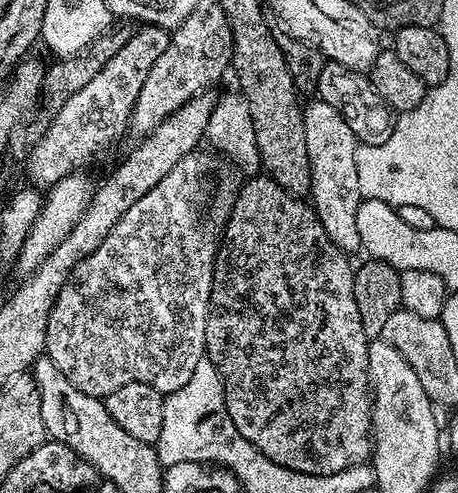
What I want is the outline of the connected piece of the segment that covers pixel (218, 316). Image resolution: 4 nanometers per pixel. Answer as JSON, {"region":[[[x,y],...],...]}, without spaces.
{"region":[[[253,175],[249,181],[237,190],[237,198],[231,207],[229,217],[223,226],[223,236],[217,246],[217,257],[213,261],[213,286],[209,300],[207,315],[207,331],[205,332],[205,357],[219,371],[219,379],[223,383],[227,411],[231,415],[231,423],[254,445],[264,457],[271,459],[284,469],[296,473],[311,475],[335,475],[339,471],[347,471],[347,467],[366,464],[373,452],[373,399],[369,387],[367,371],[367,351],[370,339],[363,333],[362,320],[359,319],[358,304],[355,303],[353,286],[354,266],[349,266],[350,258],[323,231],[323,223],[319,223],[317,212],[308,200],[289,193],[270,177]]]}

